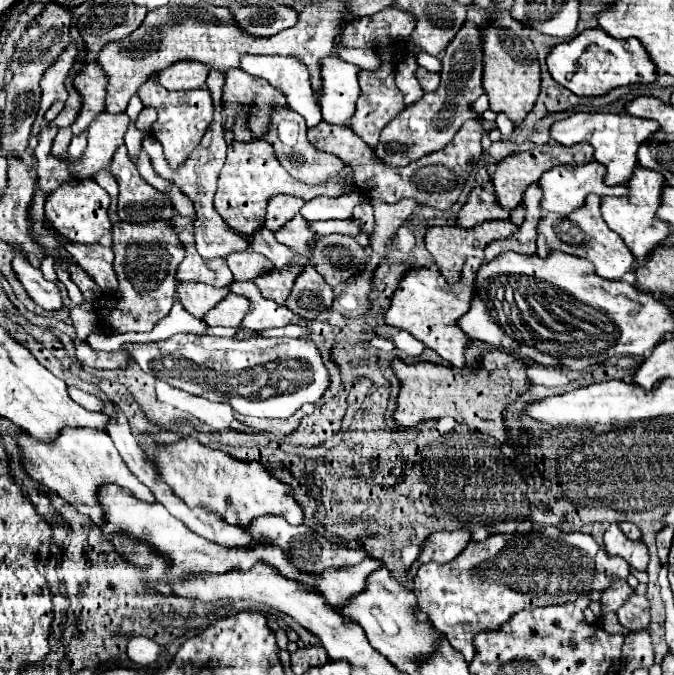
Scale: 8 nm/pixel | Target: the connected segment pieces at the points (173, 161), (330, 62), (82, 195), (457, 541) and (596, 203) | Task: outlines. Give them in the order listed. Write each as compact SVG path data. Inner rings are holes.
M144 82L138 90L144 106L150 106L158 112L158 120L152 124L152 136L164 146L164 156L170 168L180 168L190 158L194 148L200 144L200 138L206 132L206 126L212 120L212 98L210 92L168 92L158 82Z
M334 56L324 58L320 64L324 82L324 94L320 98L322 120L326 120L328 124L344 126L346 120L354 114L354 106L360 96L360 68Z
M92 178L76 180L76 184L66 182L48 194L46 220L58 234L66 236L70 242L92 244L94 240L100 240L102 234L108 234L112 230L112 224L108 220L108 206L110 206L108 192L104 192Z
M454 530L454 532L432 532L428 536L428 540L424 542L420 556L416 558L416 562L410 566L408 570L408 580L414 578L416 570L422 564L428 562L450 562L452 558L456 558L456 554L460 554L460 550L464 550L470 542L470 532L468 530Z
M588 194L584 204L568 216L546 214L544 218L540 218L536 232L538 232L536 254L540 258L546 258L546 252L550 252L550 250L562 250L566 254L584 256L594 264L596 274L602 278L608 278L608 280L620 280L626 272L632 272L634 256L624 246L624 242L620 242L620 236L616 232L612 232L608 228L608 224L604 222L604 218L600 214L600 196L596 196L596 194Z

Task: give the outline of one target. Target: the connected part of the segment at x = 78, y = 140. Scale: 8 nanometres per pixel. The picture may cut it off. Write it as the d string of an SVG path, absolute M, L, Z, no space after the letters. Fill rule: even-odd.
M82 134L82 136L74 136L72 138L72 142L70 142L70 146L68 146L68 162L72 164L76 164L76 162L80 162L80 154L86 150L86 134Z

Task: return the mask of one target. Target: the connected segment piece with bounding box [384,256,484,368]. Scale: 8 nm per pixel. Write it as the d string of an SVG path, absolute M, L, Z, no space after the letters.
M474 256L466 258L462 276L454 284L448 284L434 266L408 270L392 294L392 302L390 302L390 308L384 318L386 324L410 332L424 346L436 350L454 368L462 368L464 366L464 348L468 346L468 338L456 326L456 318L460 318L460 314L464 314L468 310L468 300L472 298L472 278L474 278L478 266L482 266L482 262L484 260L478 260Z

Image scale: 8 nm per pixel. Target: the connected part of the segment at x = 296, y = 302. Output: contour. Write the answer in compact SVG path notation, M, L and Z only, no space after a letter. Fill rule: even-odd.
M306 264L294 280L294 288L286 300L286 306L294 314L312 320L320 312L328 310L328 306L332 306L332 298L334 292L326 280L314 270L312 264Z

